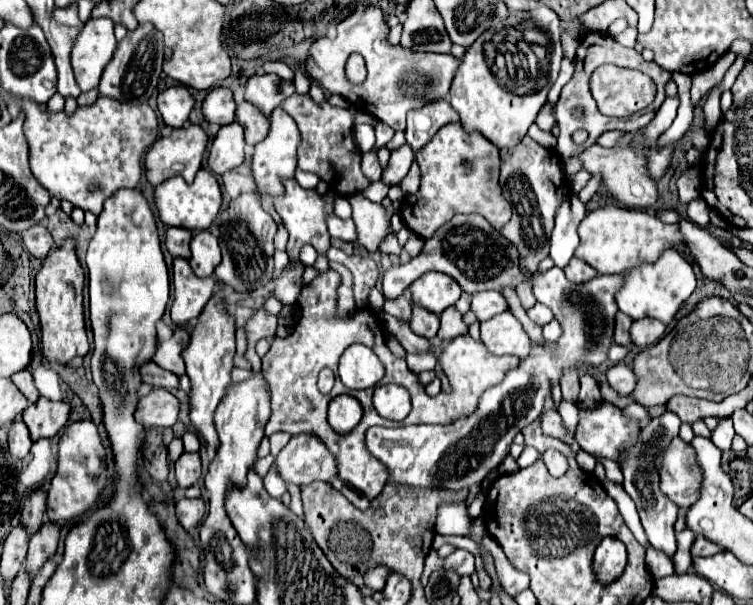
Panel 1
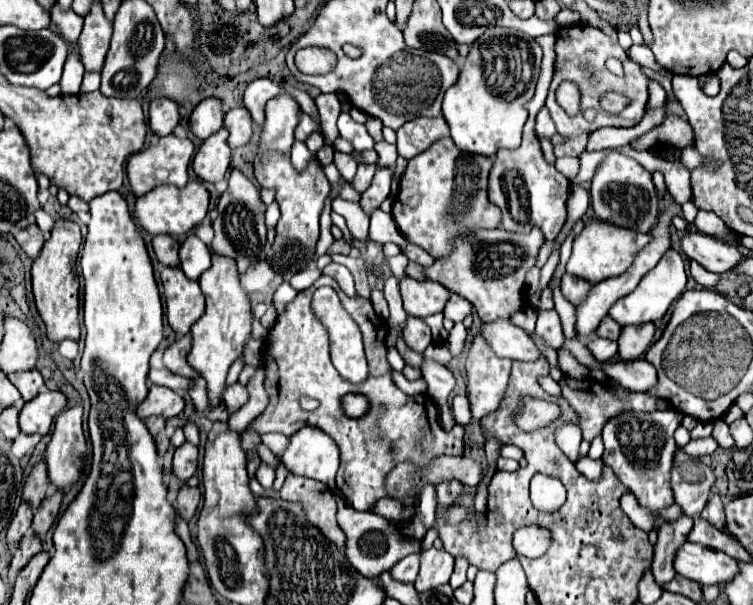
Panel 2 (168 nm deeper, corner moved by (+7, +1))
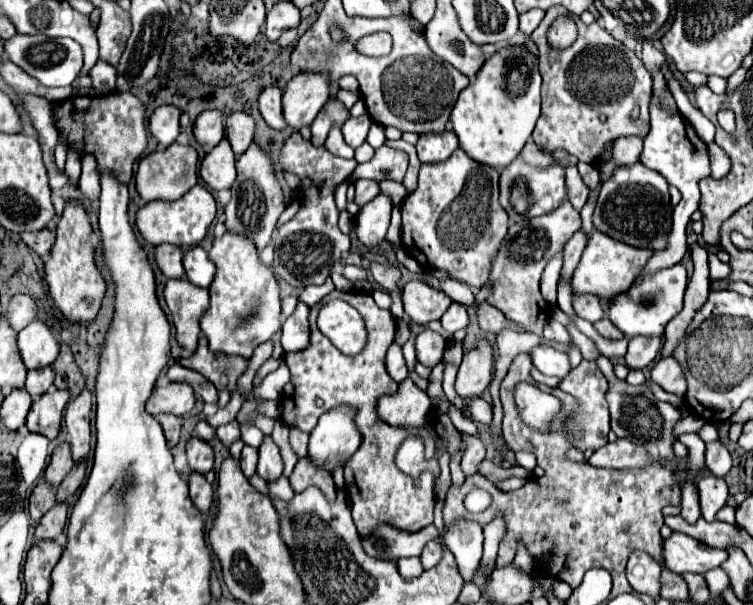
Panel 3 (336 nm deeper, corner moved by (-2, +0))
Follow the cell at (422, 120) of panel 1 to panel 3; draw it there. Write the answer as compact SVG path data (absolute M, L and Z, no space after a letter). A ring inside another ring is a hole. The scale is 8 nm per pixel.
M443 131L439 135L427 133L427 135L419 135L417 155L421 163L439 163L445 161L457 147L459 141L453 131Z

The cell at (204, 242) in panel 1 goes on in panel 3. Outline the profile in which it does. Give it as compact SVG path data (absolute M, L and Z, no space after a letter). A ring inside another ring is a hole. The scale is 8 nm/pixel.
M193 247L183 257L183 267L187 273L187 279L199 287L209 287L215 275L215 263L209 259L209 253L203 247Z

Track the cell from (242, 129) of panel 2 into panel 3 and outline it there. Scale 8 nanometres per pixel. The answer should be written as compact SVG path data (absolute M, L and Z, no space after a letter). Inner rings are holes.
M231 113L227 117L225 137L231 143L235 157L247 151L247 147L253 143L253 135L255 135L255 121L249 113Z

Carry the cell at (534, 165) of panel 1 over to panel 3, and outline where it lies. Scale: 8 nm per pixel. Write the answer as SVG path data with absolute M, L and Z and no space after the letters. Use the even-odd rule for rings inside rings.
M517 157L501 173L501 197L499 197L499 203L509 213L511 223L521 221L523 217L539 217L539 215L551 213L563 201L567 201L567 185L565 185L565 173L563 173L561 165L535 167L535 165L525 163L521 157Z

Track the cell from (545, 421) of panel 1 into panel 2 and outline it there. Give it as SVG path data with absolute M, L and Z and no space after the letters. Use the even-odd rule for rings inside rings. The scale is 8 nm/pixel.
M560 426L556 430L556 440L562 452L572 460L580 460L580 436L578 436L578 426Z

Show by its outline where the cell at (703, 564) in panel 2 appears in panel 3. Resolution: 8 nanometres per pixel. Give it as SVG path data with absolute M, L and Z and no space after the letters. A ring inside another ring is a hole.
M673 533L663 543L663 565L671 571L683 573L699 573L705 575L713 567L719 567L727 559L725 549L707 547L697 539L691 539L683 533Z

